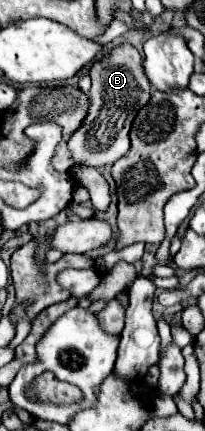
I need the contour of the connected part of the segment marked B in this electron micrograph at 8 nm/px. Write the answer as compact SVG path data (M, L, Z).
M130 43L114 47L110 55L104 55L100 61L96 61L90 67L90 77L90 111L82 127L68 141L68 149L76 163L86 167L104 167L128 153L128 131L136 113L150 101L150 83L142 69L142 57Z

